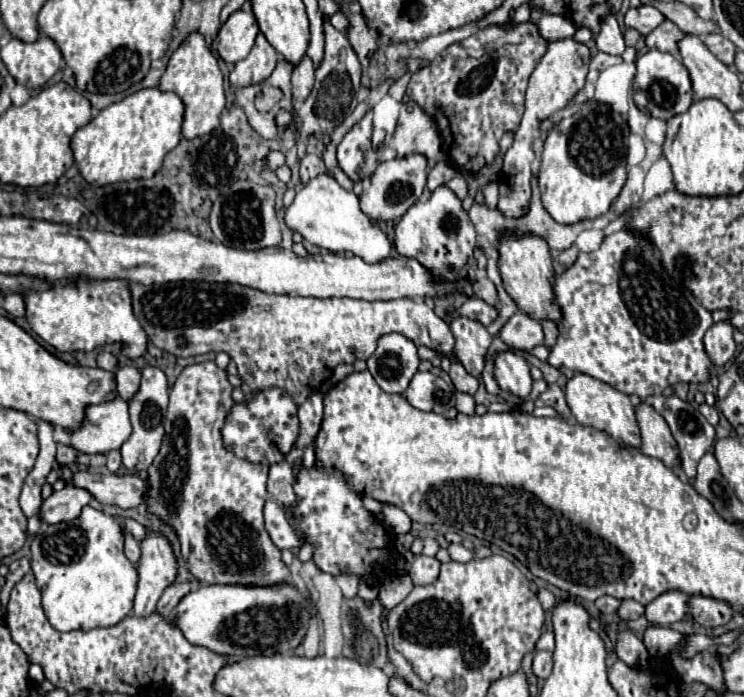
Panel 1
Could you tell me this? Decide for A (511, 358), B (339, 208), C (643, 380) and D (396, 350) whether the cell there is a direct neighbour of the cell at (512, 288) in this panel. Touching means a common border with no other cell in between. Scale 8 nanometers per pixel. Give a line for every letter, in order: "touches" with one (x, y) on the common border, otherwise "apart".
A: apart
B: apart
C: touches (556, 302)
D: apart

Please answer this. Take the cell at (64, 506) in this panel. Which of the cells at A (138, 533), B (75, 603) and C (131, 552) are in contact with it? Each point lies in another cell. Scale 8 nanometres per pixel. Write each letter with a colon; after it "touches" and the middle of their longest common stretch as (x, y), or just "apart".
A: apart
B: touches (67, 521)
C: apart

